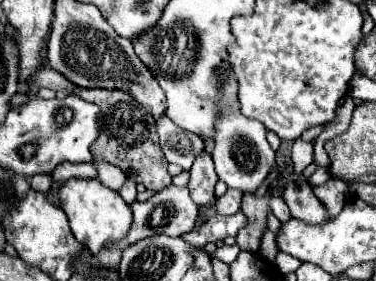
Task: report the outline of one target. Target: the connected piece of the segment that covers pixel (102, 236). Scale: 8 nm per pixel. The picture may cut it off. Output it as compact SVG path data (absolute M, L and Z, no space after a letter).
M67 179L59 191L59 207L65 211L69 219L69 227L79 243L83 243L91 253L99 253L101 247L107 245L107 241L119 241L123 239L123 233L131 227L131 209L123 201L123 197L105 187L99 179Z

